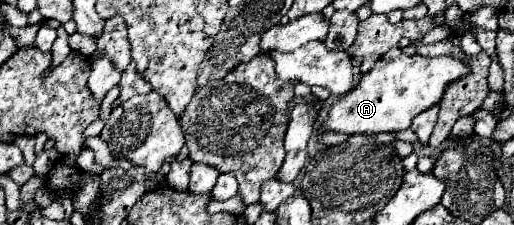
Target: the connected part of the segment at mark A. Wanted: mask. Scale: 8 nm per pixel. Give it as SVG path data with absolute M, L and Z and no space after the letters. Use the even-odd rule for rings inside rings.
M400 54L394 60L378 60L374 68L362 76L358 86L346 94L344 98L336 100L328 112L328 128L334 132L398 132L406 130L412 118L430 106L438 104L444 96L448 84L462 80L470 74L466 62L456 60L452 56L406 56Z

